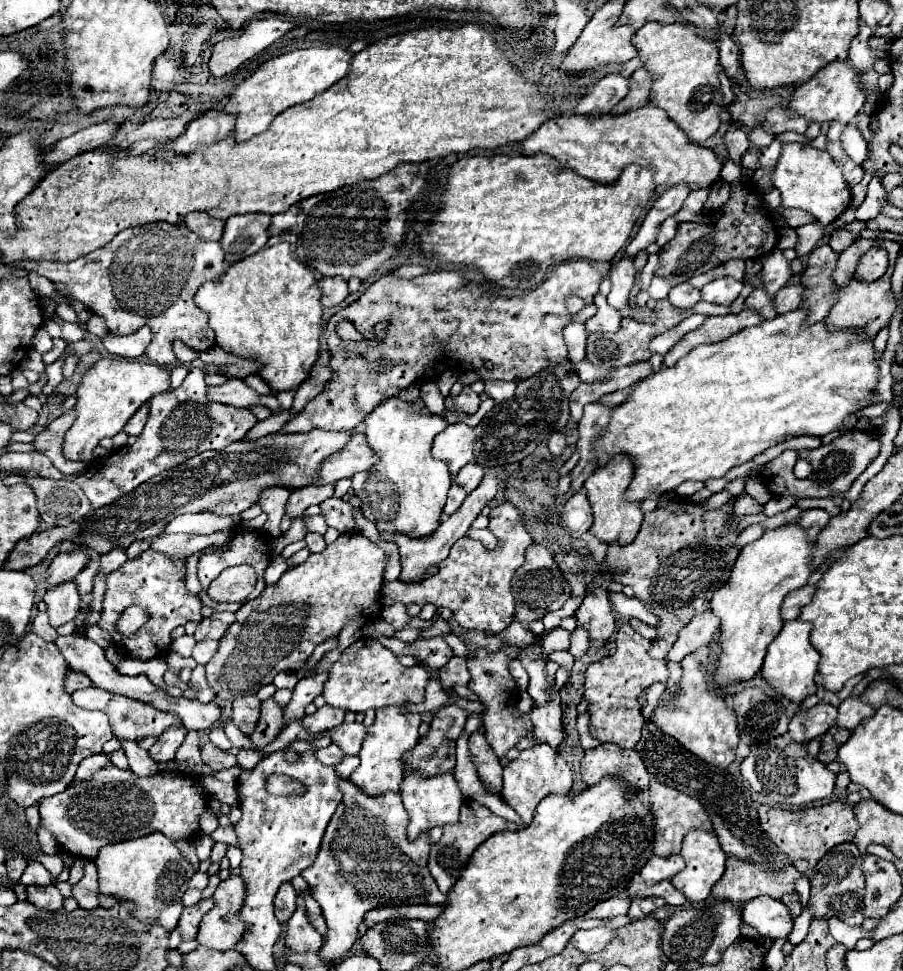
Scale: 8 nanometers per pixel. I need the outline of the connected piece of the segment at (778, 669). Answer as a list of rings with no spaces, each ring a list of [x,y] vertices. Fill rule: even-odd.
[[[801,619],[787,621],[777,635],[777,639],[769,645],[767,657],[761,669],[761,677],[777,691],[783,693],[793,703],[801,703],[805,697],[817,693],[815,685],[815,673],[817,673],[817,663],[819,663],[819,653],[813,649],[809,643],[809,633],[811,633],[811,623],[805,623]]]

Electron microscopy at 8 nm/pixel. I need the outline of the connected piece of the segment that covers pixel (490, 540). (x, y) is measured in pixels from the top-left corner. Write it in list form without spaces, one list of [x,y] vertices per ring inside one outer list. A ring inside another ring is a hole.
[[[469,529],[469,537],[479,539],[487,549],[495,549],[497,547],[497,539],[489,529]]]

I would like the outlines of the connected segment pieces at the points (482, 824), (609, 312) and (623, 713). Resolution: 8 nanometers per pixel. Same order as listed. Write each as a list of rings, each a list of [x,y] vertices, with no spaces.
[[[465,801],[461,805],[461,819],[457,825],[445,825],[443,827],[443,837],[437,845],[431,847],[431,855],[429,855],[429,871],[433,875],[433,879],[437,881],[437,887],[443,893],[449,893],[449,889],[455,885],[455,881],[459,879],[459,875],[463,873],[469,857],[473,855],[473,851],[485,841],[489,839],[493,833],[499,831],[515,831],[517,825],[505,821],[503,817],[497,817],[495,813],[491,813],[485,805],[479,805],[477,801]]]
[[[599,293],[595,297],[595,305],[597,305],[597,313],[585,325],[587,333],[597,333],[597,331],[601,331],[601,333],[615,333],[615,331],[619,331],[619,325],[621,325],[623,317],[621,317],[621,313],[615,307],[611,307],[607,303],[607,297],[603,297]]]
[[[629,623],[619,627],[619,631],[615,633],[615,643],[617,643],[615,655],[589,665],[585,673],[583,699],[589,703],[587,713],[591,735],[601,743],[615,743],[619,747],[631,749],[641,739],[641,727],[645,723],[637,705],[637,695],[653,683],[667,681],[669,673],[665,661],[649,657],[647,649],[651,647],[651,641],[643,639]]]

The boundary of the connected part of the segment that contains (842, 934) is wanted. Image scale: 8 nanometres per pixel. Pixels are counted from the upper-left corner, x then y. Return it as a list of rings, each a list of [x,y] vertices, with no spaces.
[[[829,919],[829,931],[837,943],[843,943],[847,949],[853,949],[861,938],[871,938],[873,931],[865,931],[861,927],[849,927],[839,919]]]

